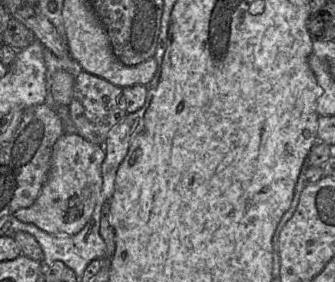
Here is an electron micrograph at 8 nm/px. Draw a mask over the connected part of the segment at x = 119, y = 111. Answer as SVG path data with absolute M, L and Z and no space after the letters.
M84 70L75 77L73 95L69 104L70 117L77 134L104 148L110 130L127 115L122 88Z

